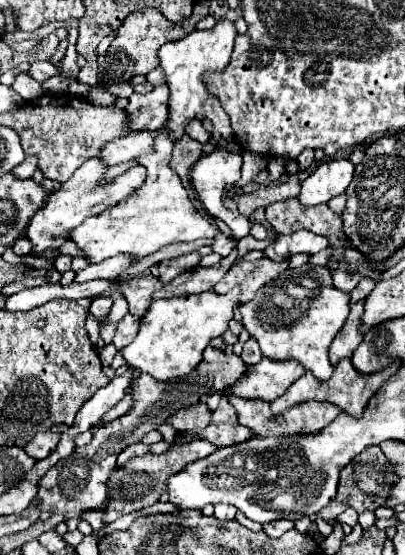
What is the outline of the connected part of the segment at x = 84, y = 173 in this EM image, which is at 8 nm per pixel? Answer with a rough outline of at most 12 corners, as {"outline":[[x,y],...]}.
{"outline":[[85,161],[27,227],[33,251],[59,249],[85,219],[137,191],[145,167],[105,181]]}

